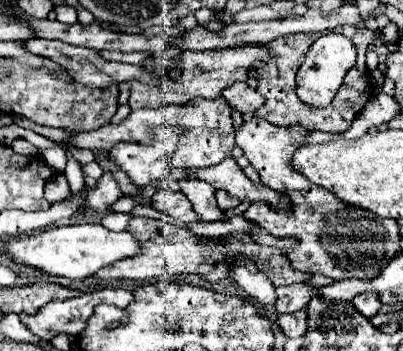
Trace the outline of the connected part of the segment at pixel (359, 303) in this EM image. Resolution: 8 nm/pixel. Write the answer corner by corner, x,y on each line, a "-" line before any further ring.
362,293
362,295
354,297
352,303
354,303
354,307
356,307
362,315
366,315
368,319
372,319
372,317
380,311
380,307
382,307
378,293

